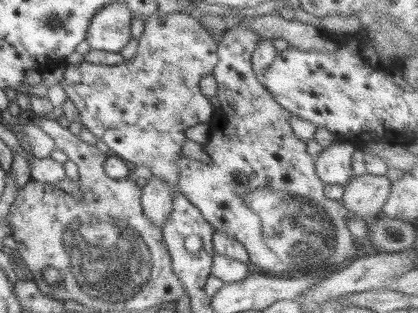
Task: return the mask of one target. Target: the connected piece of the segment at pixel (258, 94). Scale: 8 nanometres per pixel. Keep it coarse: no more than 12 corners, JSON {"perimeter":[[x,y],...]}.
{"perimeter":[[249,24],[217,41],[204,164],[176,181],[250,271],[356,258],[315,158],[252,68]]}

